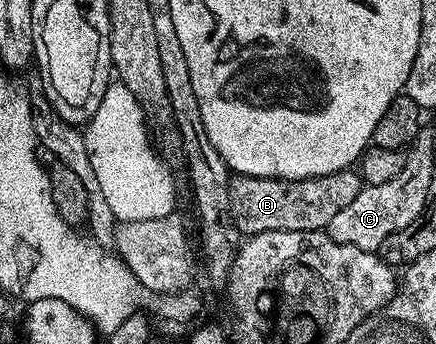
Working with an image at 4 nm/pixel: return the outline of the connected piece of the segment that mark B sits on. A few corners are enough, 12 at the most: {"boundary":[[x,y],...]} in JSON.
{"boundary":[[352,169],[303,181],[232,175],[243,236],[326,229],[361,191]]}

